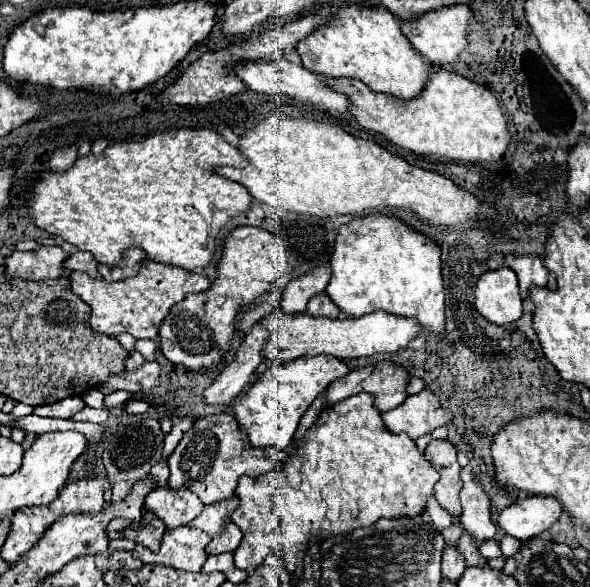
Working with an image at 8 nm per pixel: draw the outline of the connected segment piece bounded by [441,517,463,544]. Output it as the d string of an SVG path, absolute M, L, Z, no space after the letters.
M459 517L457 518L456 522L453 522L453 524L451 524L447 530L443 530L441 534L445 536L447 544L455 544L455 542L461 538L461 534L463 534L463 528L460 524Z

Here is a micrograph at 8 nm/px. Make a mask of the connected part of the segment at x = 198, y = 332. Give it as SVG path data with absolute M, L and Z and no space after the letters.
M239 226L229 232L223 242L223 254L217 264L217 278L209 290L191 294L175 304L159 328L159 346L165 358L173 364L183 364L189 370L215 368L229 352L233 334L233 322L243 306L243 294L247 294L247 306L267 292L277 276L287 270L287 252L279 238L269 230L257 226Z

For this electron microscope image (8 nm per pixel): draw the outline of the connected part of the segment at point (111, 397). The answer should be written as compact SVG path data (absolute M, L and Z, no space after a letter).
M119 390L111 394L105 395L104 404L111 409L123 403L126 403L132 398L133 394L127 391Z

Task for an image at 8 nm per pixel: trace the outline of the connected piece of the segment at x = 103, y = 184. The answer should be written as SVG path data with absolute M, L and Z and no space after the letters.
M179 128L145 138L143 142L117 142L105 148L103 154L87 154L75 160L65 172L47 170L27 194L29 218L49 234L61 236L79 250L91 252L101 264L115 264L131 246L139 246L155 262L173 264L191 272L201 272L215 254L219 230L233 218L243 214L251 204L247 190L215 174L215 166L245 166L243 154L227 144L217 132L207 128Z

